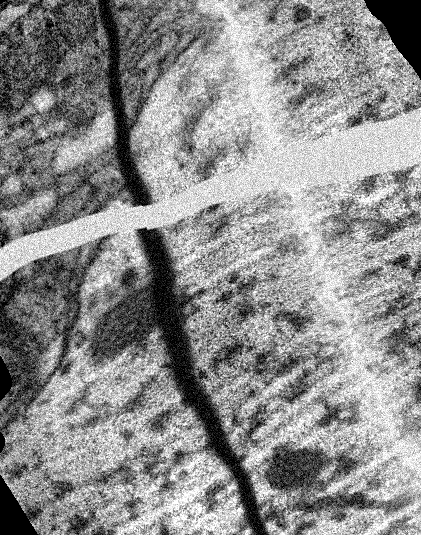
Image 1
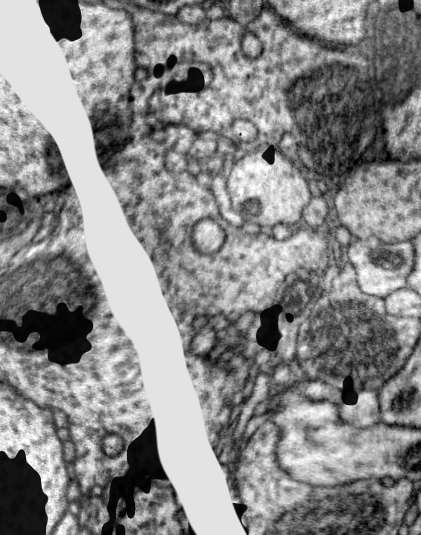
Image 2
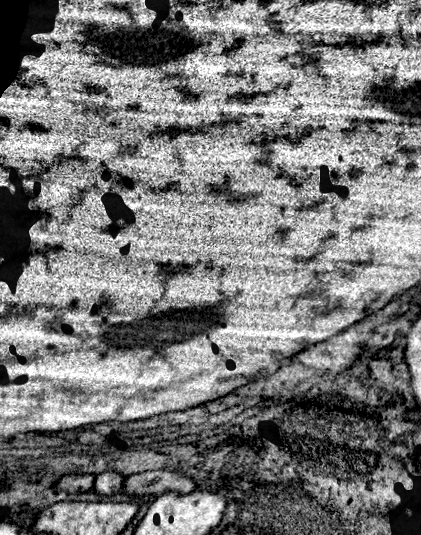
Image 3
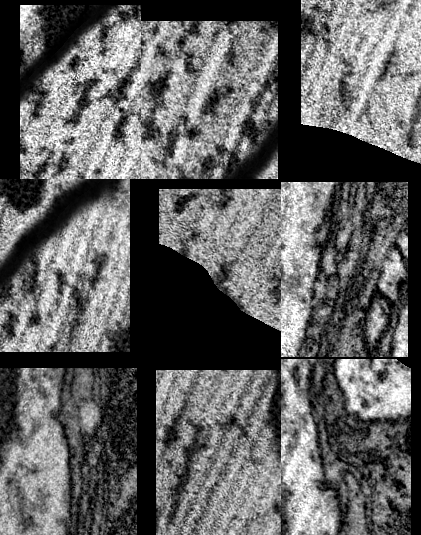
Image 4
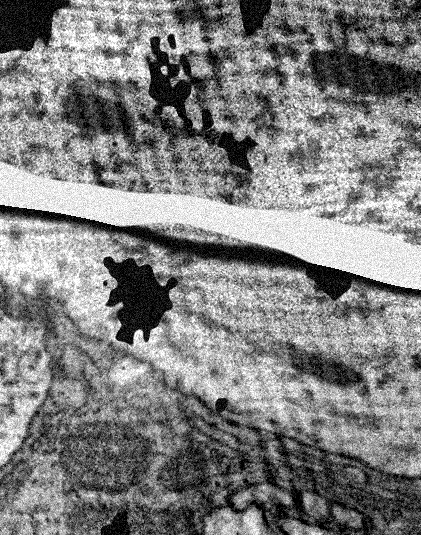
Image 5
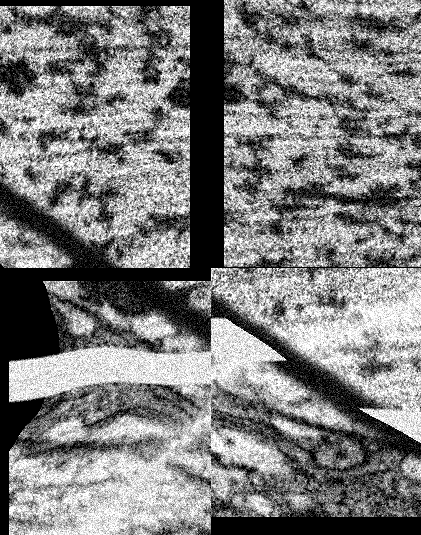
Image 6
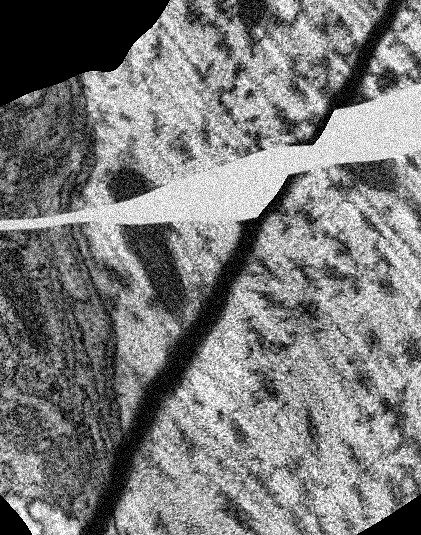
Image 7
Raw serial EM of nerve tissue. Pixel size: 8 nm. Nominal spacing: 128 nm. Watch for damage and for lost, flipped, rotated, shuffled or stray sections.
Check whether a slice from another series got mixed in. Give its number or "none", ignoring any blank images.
2

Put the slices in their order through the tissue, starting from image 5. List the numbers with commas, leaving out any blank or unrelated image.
5, 3, 4, 7, 1, 6

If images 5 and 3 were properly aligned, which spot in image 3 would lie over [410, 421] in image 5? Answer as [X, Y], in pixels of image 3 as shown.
[40, 377]

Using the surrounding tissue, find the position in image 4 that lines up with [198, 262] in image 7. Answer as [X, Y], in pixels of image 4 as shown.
[95, 344]

